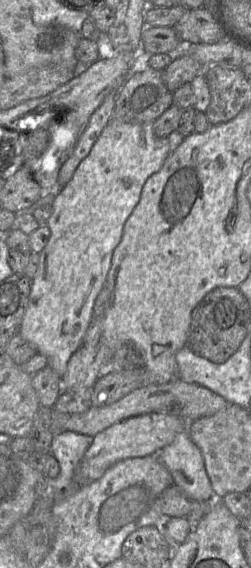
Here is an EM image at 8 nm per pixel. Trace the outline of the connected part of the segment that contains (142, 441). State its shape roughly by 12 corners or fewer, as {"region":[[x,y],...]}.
{"region":[[149,413],[93,437],[75,470],[80,487],[119,461],[158,456],[188,421]]}

